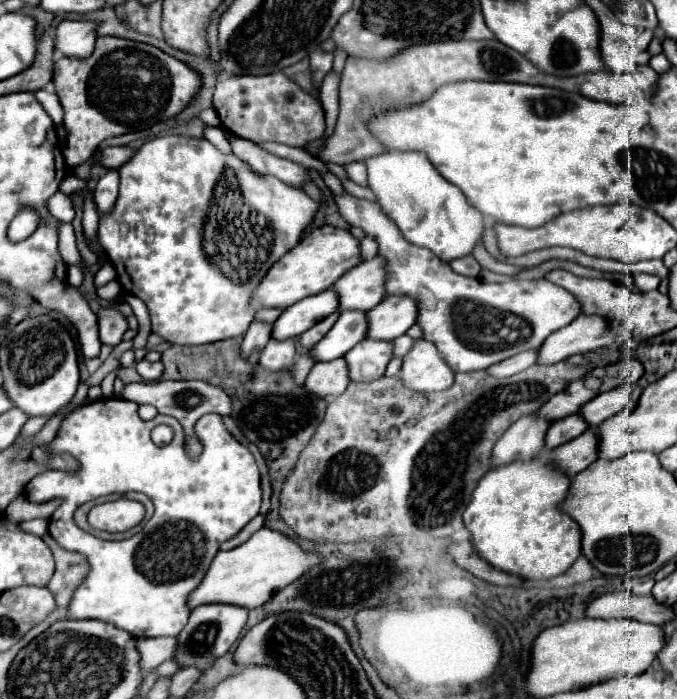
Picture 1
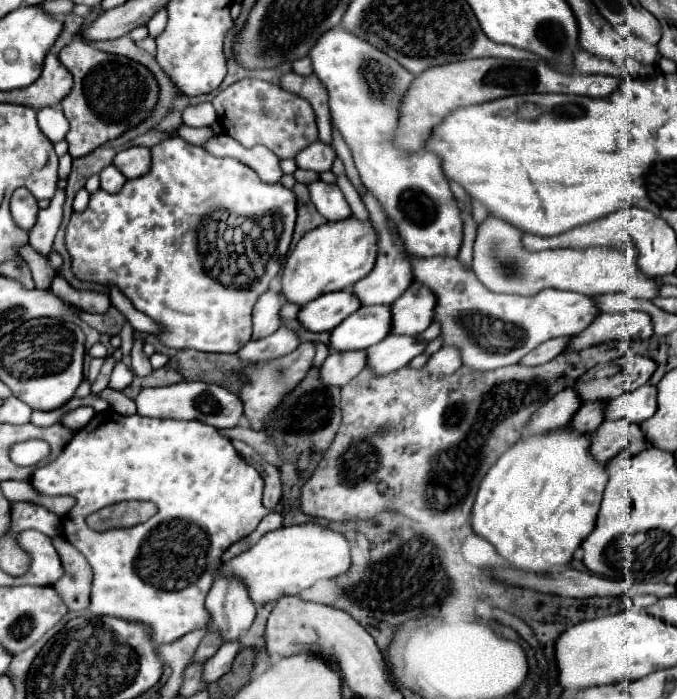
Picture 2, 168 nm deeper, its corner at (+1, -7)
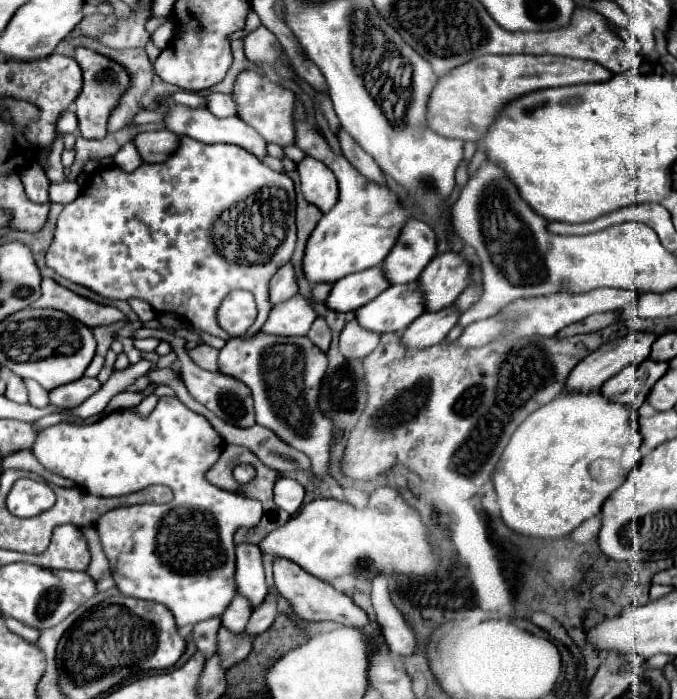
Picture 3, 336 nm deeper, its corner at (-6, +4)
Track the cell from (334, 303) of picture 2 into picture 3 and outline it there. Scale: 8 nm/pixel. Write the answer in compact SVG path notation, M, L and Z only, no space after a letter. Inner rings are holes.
M378 266L372 270L348 274L340 282L332 284L332 290L326 298L326 308L334 312L352 312L360 308L364 302L370 302L372 298L376 298L388 286L390 284L382 276L382 270Z

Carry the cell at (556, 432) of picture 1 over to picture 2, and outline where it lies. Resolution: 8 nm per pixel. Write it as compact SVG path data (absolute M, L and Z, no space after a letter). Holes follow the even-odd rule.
M607 401L583 403L581 409L575 413L571 427L581 433L593 433L605 421L605 407L607 407Z

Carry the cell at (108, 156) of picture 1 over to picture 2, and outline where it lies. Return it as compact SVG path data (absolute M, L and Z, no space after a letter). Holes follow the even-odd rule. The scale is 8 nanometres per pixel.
M129 147L115 155L113 165L127 177L135 179L151 169L151 151L147 147Z

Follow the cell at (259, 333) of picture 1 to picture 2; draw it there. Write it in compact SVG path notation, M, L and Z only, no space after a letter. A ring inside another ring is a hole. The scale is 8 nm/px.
M269 289L265 291L253 309L253 339L259 339L261 335L271 335L273 331L277 331L277 327L281 325L279 319L279 309L283 307L283 297Z

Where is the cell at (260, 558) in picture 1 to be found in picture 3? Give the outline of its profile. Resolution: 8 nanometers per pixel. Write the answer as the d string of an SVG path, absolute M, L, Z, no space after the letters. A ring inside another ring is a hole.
M378 488L366 508L320 498L306 504L284 526L272 530L260 544L262 554L286 558L300 564L312 576L330 582L342 574L358 572L358 576L372 578L378 572L400 574L432 574L438 566L438 556L428 540L428 532L420 514L408 506L394 488Z

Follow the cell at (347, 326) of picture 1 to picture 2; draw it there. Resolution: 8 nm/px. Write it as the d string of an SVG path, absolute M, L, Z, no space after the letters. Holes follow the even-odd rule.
M369 305L359 307L341 325L331 331L331 347L335 351L359 351L383 341L391 331L391 307Z

